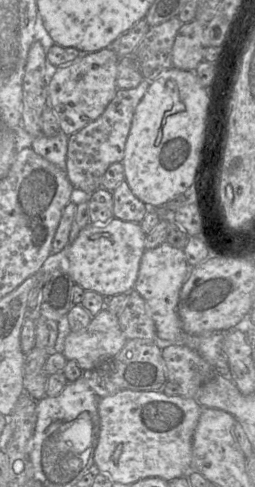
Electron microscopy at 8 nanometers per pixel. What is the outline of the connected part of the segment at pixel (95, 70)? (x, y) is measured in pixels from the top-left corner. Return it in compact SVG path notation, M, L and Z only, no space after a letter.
M110 48L82 54L77 59L57 67L49 80L48 105L56 113L61 131L68 137L99 118L115 97L119 58Z

